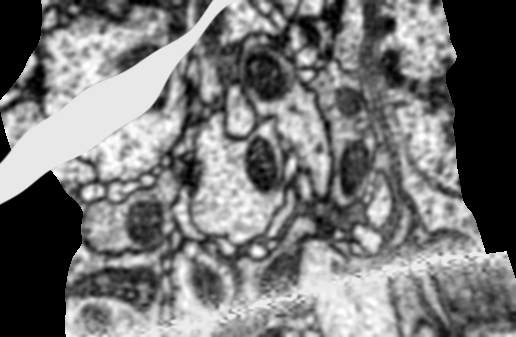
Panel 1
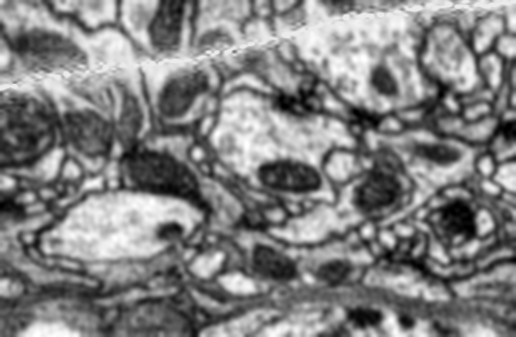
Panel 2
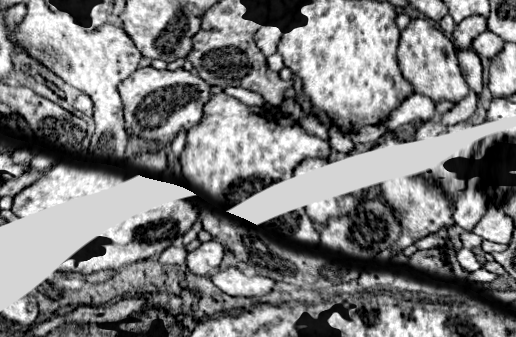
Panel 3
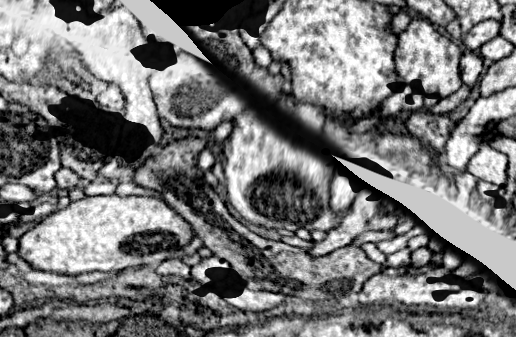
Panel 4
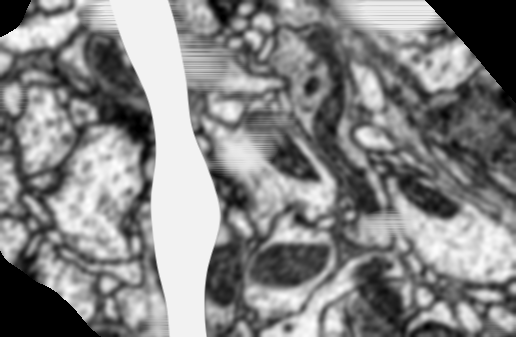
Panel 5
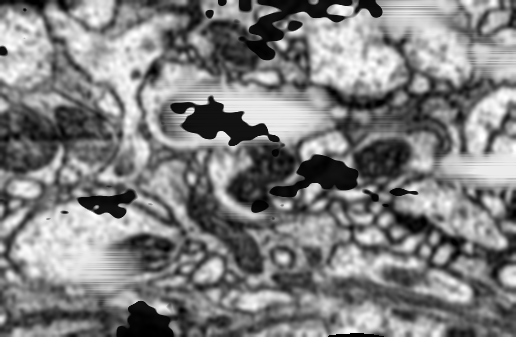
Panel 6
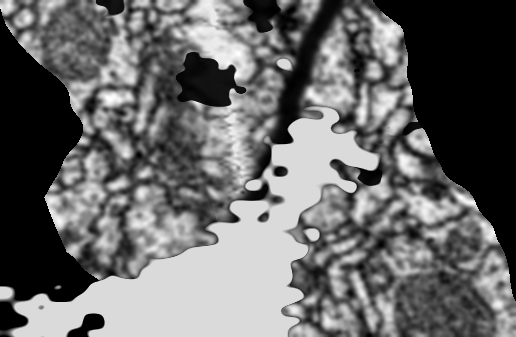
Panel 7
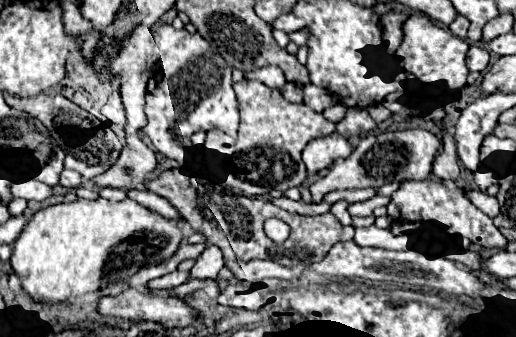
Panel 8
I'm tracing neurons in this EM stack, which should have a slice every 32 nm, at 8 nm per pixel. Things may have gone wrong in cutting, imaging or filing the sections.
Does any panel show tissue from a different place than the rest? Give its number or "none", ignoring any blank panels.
7

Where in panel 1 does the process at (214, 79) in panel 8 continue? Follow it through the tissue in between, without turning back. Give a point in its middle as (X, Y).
(204, 285)

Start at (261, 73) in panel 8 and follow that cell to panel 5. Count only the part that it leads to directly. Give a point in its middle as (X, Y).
(239, 216)

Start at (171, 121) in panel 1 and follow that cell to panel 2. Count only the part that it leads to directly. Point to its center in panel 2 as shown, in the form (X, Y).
(367, 52)

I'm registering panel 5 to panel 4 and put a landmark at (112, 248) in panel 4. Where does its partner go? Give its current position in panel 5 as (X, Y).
(454, 215)

